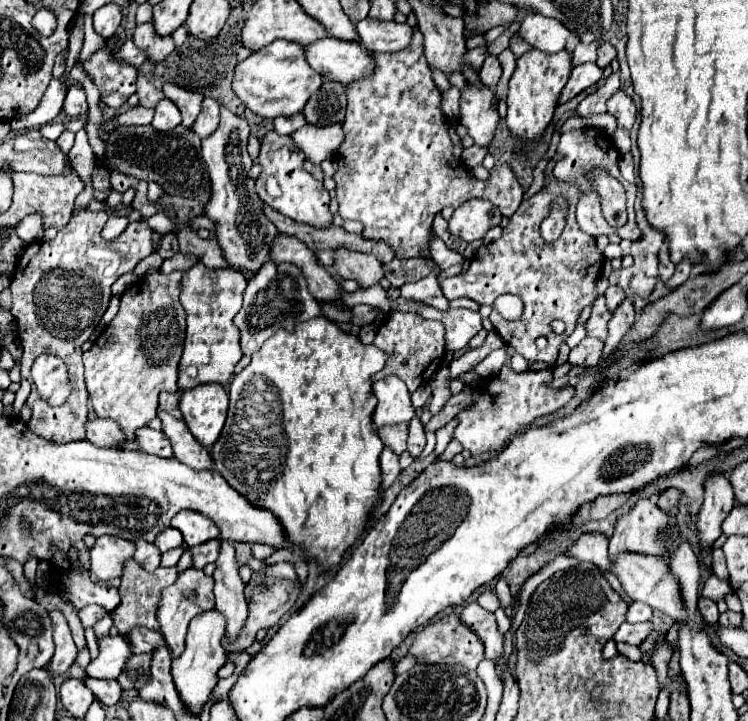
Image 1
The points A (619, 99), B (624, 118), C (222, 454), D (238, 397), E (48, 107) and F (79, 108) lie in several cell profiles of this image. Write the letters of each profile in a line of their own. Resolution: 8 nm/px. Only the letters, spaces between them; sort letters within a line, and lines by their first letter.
A B
C D
E
F

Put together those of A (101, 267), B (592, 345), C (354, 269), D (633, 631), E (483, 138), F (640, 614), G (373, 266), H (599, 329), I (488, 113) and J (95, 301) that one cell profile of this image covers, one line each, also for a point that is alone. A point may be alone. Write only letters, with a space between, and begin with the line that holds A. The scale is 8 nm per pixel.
A J
B
C G
D
E I
F
H

